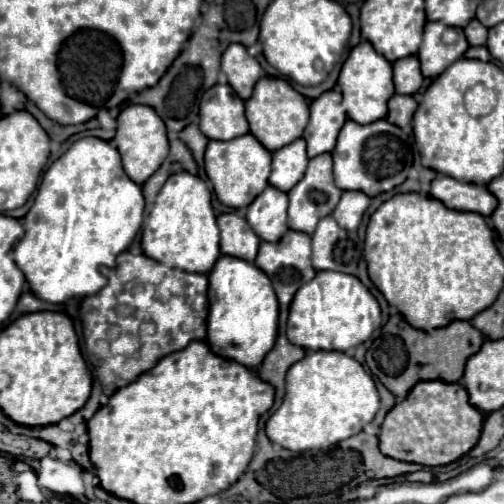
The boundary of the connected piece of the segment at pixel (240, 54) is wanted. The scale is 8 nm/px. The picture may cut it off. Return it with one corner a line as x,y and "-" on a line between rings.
230,45
222,55
222,71
228,77
230,87
240,95
240,99
250,99
252,89
260,77
264,77
264,71
260,63
246,53
244,45

